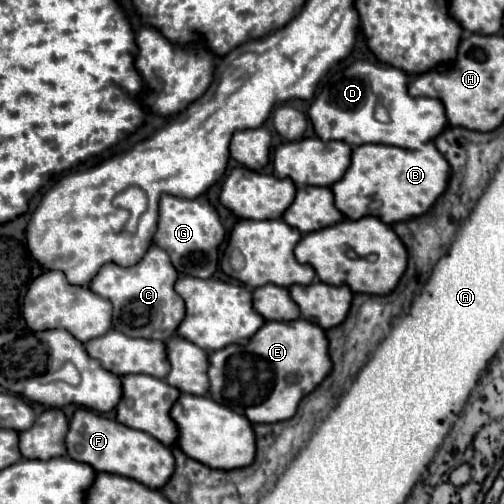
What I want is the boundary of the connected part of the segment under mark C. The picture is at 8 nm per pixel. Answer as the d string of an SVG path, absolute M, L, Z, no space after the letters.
M152 244L150 250L144 254L144 258L138 264L134 264L132 268L120 268L118 264L104 264L104 268L100 268L100 272L92 278L90 288L98 296L112 302L112 306L114 306L112 326L118 332L122 332L126 336L134 336L134 338L168 340L176 332L178 326L166 326L160 334L164 314L172 312L172 306L178 306L178 324L184 318L182 298L174 292L176 278L178 278L178 272L172 266L168 254L162 248Z

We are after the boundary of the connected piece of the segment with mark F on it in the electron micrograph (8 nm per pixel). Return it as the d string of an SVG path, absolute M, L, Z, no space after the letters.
M80 408L70 420L70 430L66 434L68 456L76 462L92 466L96 472L110 472L118 476L132 478L148 488L160 490L174 472L174 456L168 446L160 444L146 432L128 428L116 420L104 418L92 410Z

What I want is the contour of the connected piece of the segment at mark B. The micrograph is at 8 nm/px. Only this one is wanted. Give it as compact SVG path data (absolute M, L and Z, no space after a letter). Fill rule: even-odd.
M426 142L420 148L408 150L386 144L362 144L352 152L352 164L332 186L336 208L350 220L360 220L366 214L378 216L384 224L402 222L420 216L430 210L434 200L446 190L450 178L450 164L436 150L434 142ZM372 200L380 202L376 212L368 210Z

